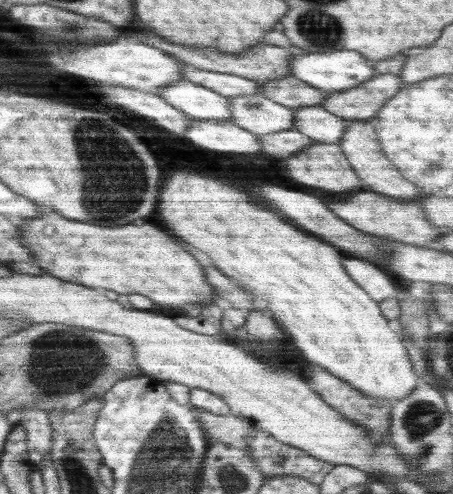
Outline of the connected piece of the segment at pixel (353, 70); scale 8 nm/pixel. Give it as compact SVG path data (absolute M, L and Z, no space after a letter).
M351 50L332 51L329 53L309 52L294 55L289 60L289 70L291 70L291 74L298 78L298 80L306 82L306 84L310 84L314 88L333 93L354 88L376 75L375 70L369 62L370 60L366 56L362 56L359 52Z

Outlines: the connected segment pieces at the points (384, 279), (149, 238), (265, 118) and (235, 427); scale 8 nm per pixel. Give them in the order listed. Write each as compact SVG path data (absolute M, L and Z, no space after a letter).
M348 258L342 262L342 266L352 281L362 286L376 303L380 304L396 293L392 280L374 264L366 260L358 260L358 258Z
M48 211L13 222L24 246L32 253L34 264L52 277L101 291L111 290L118 295L139 293L156 306L180 312L194 305L210 306L218 299L216 289L205 281L204 267L161 228L152 226L154 222L100 228Z
M257 94L229 98L231 122L256 135L293 128L294 109Z
M191 403L187 405L199 420L200 428L210 443L222 443L231 447L244 449L247 440L251 438L250 426L245 420L240 420L232 414L216 415L202 410Z

